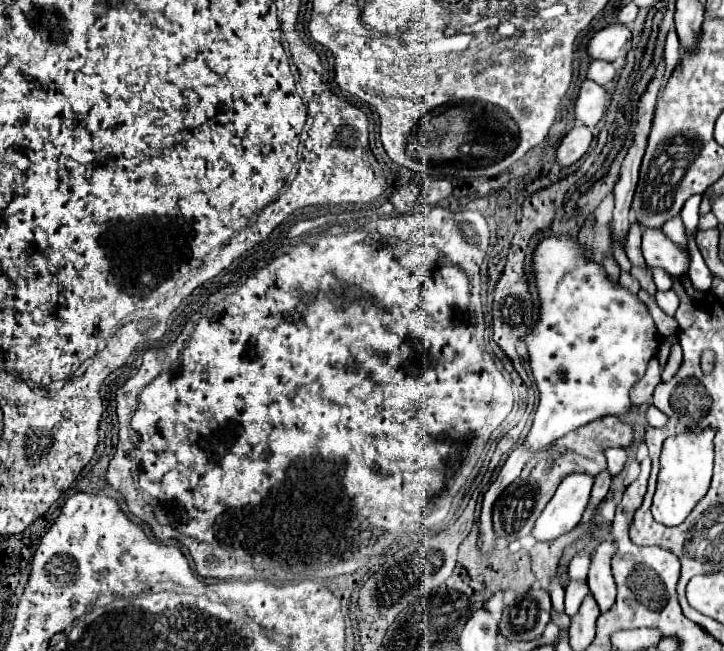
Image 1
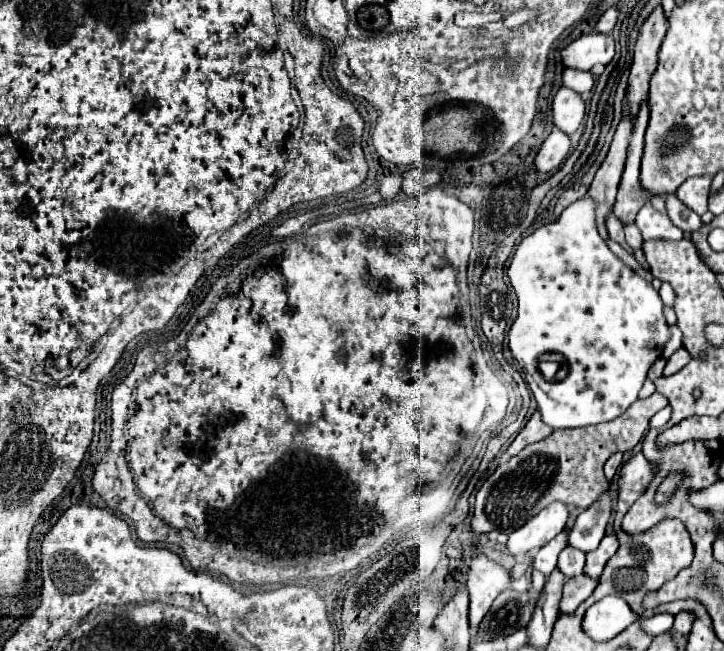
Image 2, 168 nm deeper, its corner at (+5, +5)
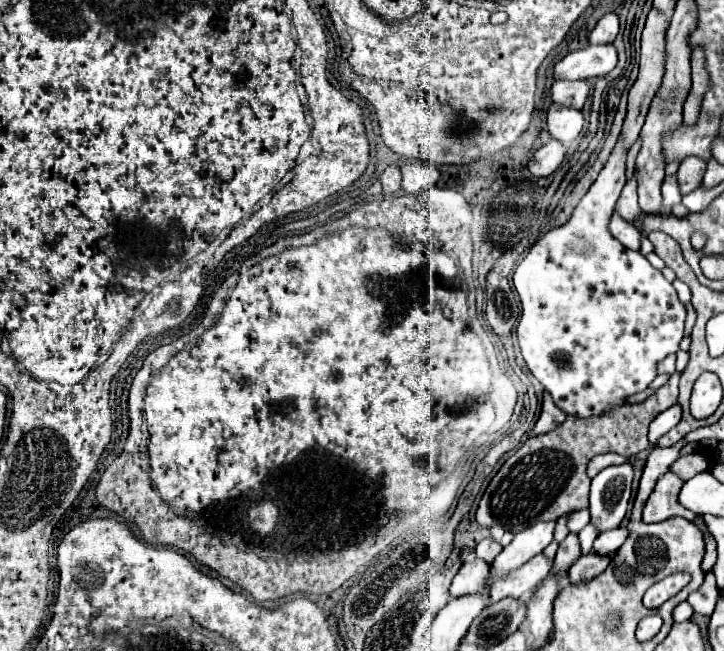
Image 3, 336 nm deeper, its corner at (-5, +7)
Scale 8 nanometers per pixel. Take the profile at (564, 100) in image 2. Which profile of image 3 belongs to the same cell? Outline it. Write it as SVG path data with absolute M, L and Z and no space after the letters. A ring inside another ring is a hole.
M552 104L548 108L546 124L548 124L550 138L554 138L562 144L570 144L572 140L576 140L580 136L582 128L584 128L584 116L582 116L582 112L578 112L574 108Z

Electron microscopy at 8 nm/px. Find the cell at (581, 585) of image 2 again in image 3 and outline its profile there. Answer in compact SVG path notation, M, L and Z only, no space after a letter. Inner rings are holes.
M596 552L580 556L570 568L570 584L580 584L580 582L586 582L586 580L598 576L600 572L606 570L610 558L612 556L598 556Z

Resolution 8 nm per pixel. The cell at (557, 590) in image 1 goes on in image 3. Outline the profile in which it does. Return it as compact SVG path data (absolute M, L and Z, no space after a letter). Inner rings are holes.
M582 508L582 510L574 512L574 514L570 516L570 532L578 534L588 522L590 522L590 510L588 510L588 508Z

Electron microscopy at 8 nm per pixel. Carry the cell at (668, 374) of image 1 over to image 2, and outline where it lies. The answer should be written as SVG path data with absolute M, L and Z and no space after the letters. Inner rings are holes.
M678 348L678 350L668 358L666 368L664 368L664 376L670 376L670 374L674 374L674 372L682 370L690 360L692 360L692 356L690 356L684 348Z

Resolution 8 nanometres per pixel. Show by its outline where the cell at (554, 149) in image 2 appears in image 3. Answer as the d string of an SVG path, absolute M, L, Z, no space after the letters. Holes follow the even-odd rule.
M550 140L548 144L540 146L534 152L534 156L528 160L526 168L530 170L532 176L546 178L546 176L550 176L562 164L564 156L566 156L566 148L562 144L558 144L556 140Z

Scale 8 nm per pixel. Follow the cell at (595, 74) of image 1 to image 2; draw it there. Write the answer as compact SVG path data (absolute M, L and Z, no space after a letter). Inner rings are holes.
M566 68L564 74L562 74L562 82L564 82L566 88L572 88L572 90L576 90L582 96L588 96L590 90L594 88L594 76L592 76L592 72L584 72L584 70Z

